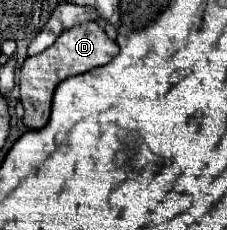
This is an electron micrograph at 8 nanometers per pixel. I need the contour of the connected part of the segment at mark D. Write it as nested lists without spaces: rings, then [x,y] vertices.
[[[85,22],[85,24],[69,28],[45,52],[41,52],[37,56],[29,56],[23,62],[21,82],[19,82],[21,104],[25,108],[23,124],[33,130],[43,128],[49,120],[49,114],[51,114],[51,100],[53,100],[53,92],[55,92],[57,84],[69,76],[77,76],[77,74],[83,74],[91,68],[111,62],[117,56],[117,52],[119,52],[119,46],[105,34],[105,30],[97,22]]]

